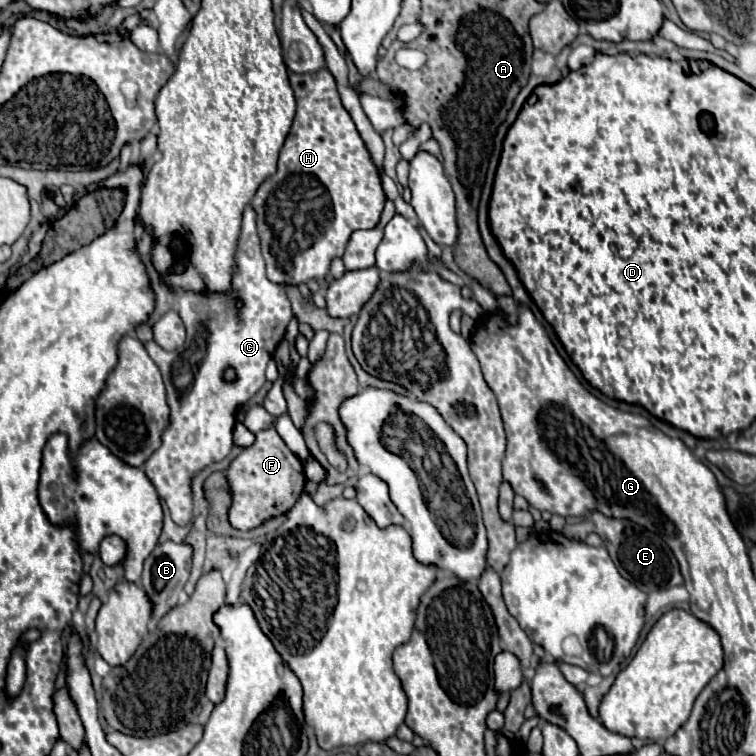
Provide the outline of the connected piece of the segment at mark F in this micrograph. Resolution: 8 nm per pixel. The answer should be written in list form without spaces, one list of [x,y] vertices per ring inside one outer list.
[[[273,422],[273,426],[269,426],[269,428],[265,428],[265,430],[259,430],[259,432],[255,434],[253,446],[249,446],[247,450],[243,450],[243,452],[231,462],[231,466],[225,470],[225,478],[227,478],[229,492],[231,492],[229,522],[231,522],[231,526],[237,528],[237,530],[251,530],[251,528],[257,528],[259,524],[263,524],[263,522],[269,520],[269,518],[275,518],[275,516],[285,514],[287,510],[293,508],[293,504],[297,502],[297,498],[301,496],[303,486],[305,486],[305,474],[303,474],[301,460],[285,446],[283,438],[281,438],[281,436],[277,434],[277,430],[275,430],[275,422]]]

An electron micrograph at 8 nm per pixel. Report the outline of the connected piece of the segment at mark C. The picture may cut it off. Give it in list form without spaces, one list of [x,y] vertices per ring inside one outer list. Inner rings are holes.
[[[245,206],[243,212],[231,292],[183,290],[179,294],[179,314],[187,328],[183,348],[167,352],[155,342],[145,344],[167,386],[171,424],[161,438],[161,448],[145,462],[143,470],[157,494],[167,502],[171,518],[185,526],[189,524],[193,510],[191,476],[201,468],[223,460],[231,452],[237,408],[265,384],[267,362],[285,338],[285,330],[293,318],[285,290],[265,276],[265,262],[261,258],[251,206]],[[227,368],[235,370],[235,380],[223,378]]]

